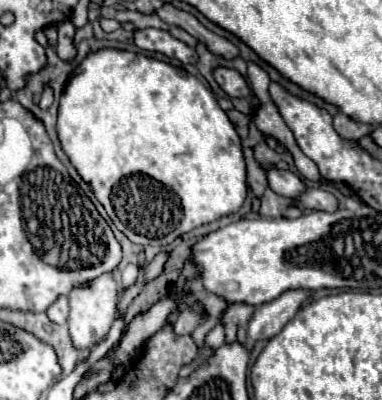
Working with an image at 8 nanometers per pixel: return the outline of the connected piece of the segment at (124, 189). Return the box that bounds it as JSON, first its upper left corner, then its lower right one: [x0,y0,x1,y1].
[57,48,247,246]

